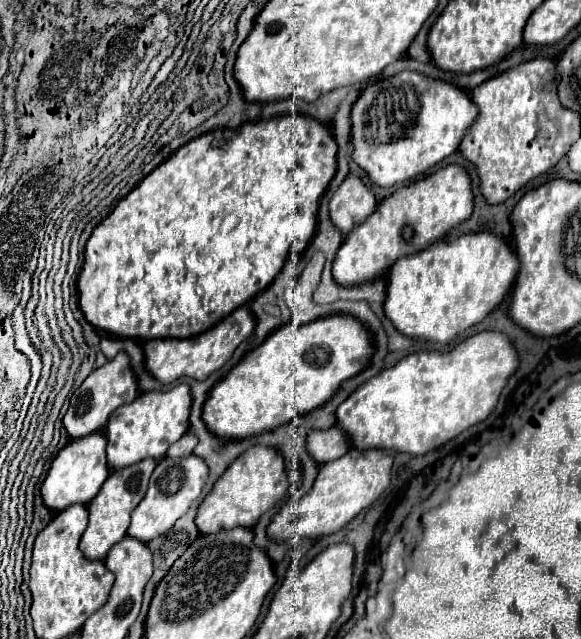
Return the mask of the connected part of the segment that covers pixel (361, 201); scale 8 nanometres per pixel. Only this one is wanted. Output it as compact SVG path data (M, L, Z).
M345 177L329 201L331 223L343 233L351 233L353 227L361 225L377 207L373 193L363 185L359 177Z

